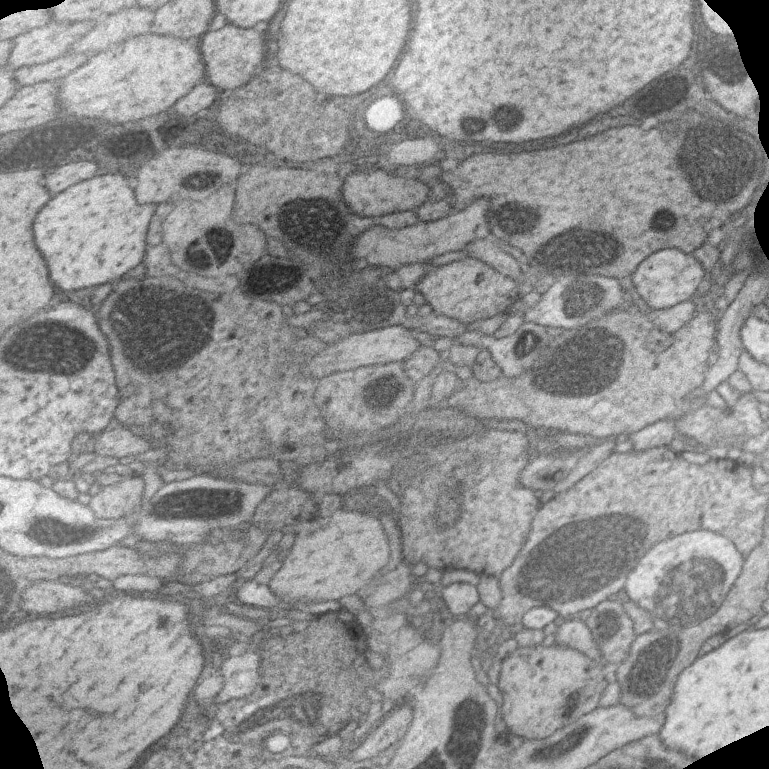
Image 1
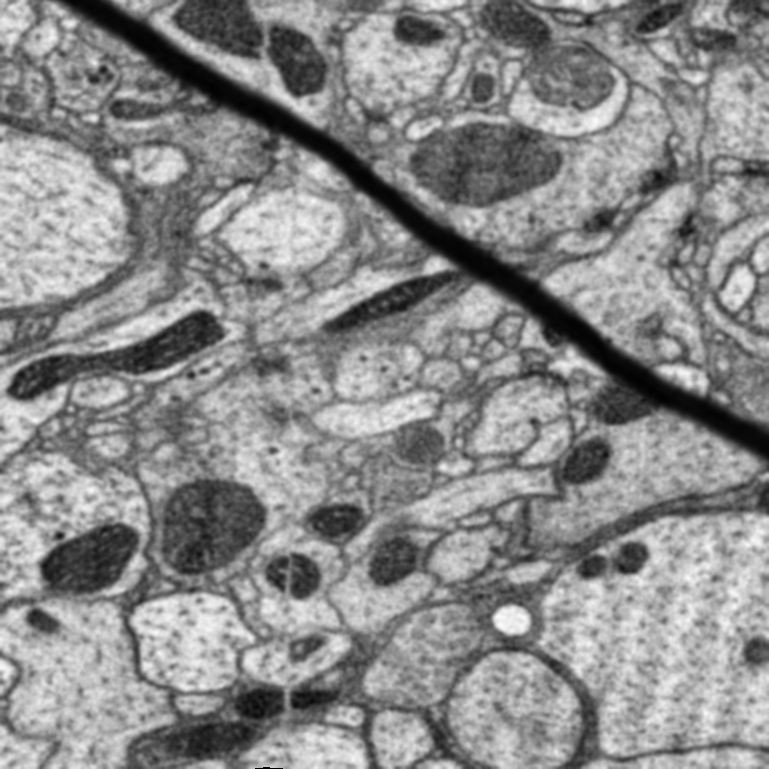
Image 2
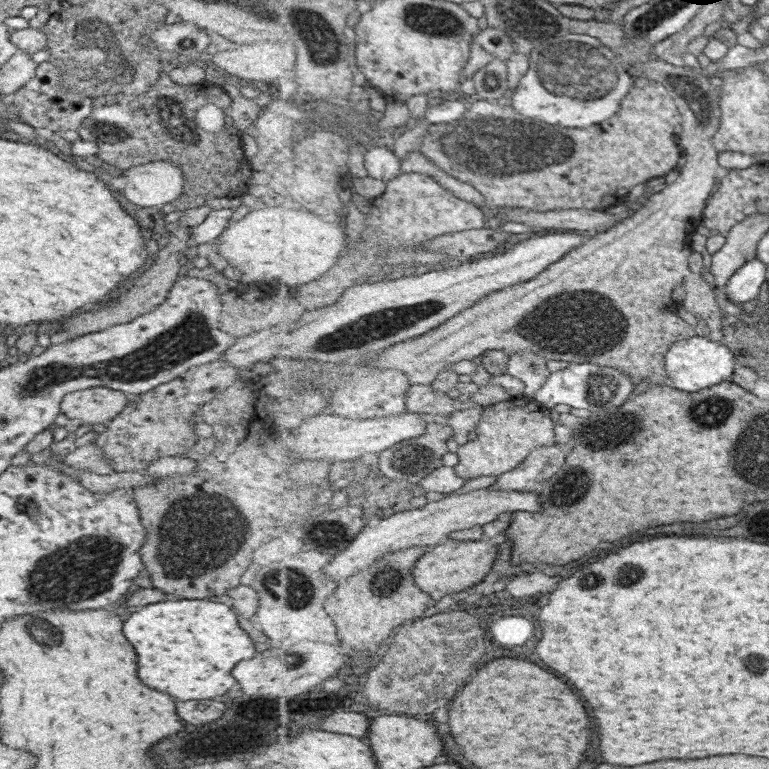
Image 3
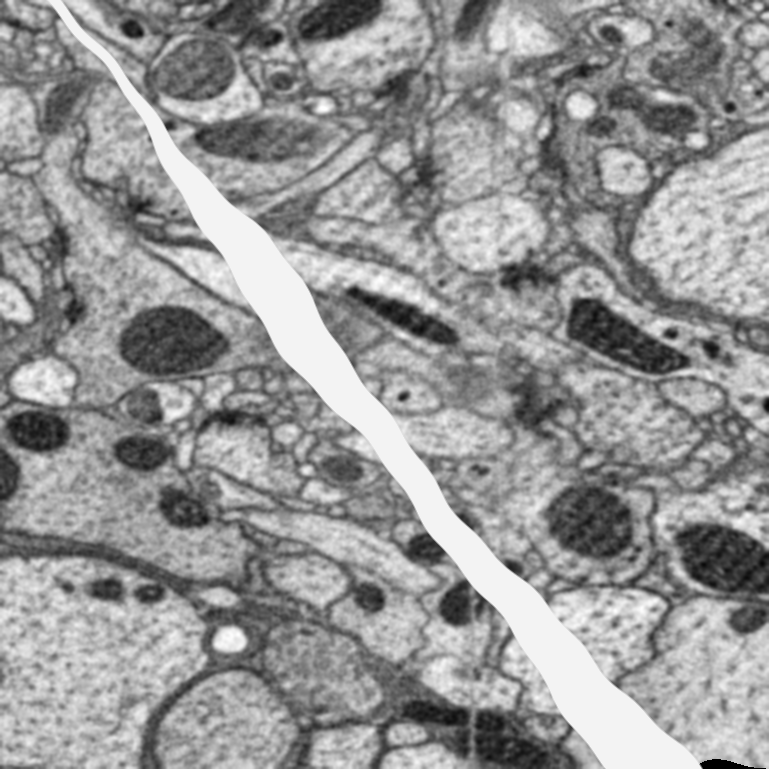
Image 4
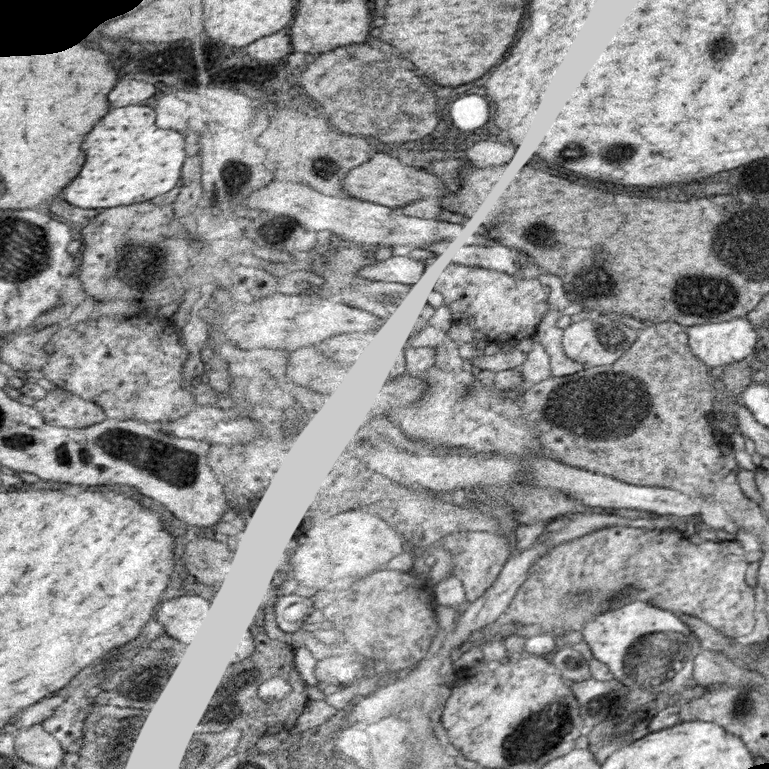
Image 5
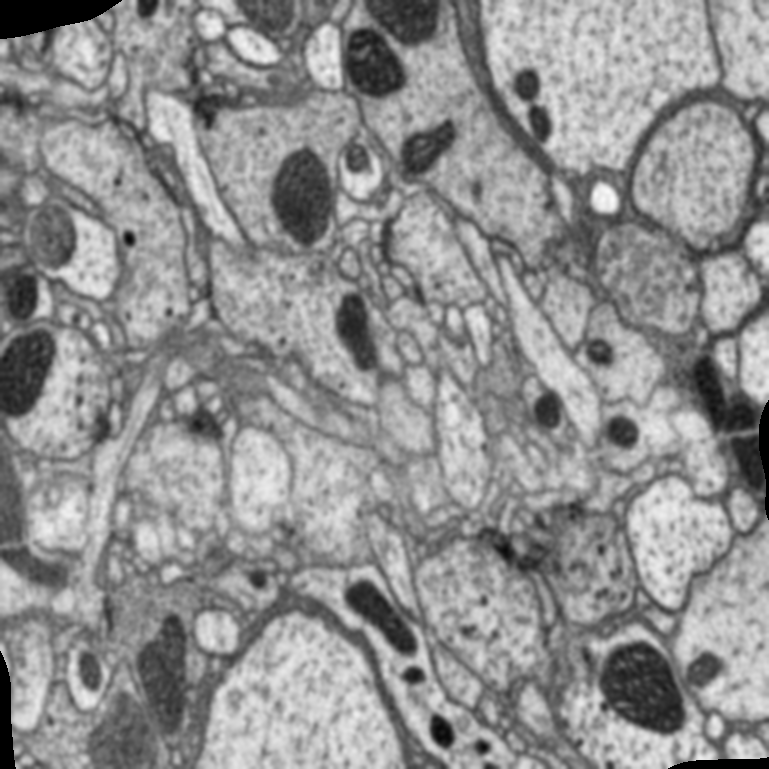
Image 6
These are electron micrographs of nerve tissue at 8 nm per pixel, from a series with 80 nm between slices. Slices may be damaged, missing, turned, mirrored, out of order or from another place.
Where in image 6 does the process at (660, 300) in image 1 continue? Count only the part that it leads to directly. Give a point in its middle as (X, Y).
(323, 53)

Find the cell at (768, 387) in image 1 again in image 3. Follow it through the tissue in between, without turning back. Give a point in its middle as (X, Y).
(743, 242)

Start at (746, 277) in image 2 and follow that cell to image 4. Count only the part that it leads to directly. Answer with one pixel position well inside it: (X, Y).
(5, 297)

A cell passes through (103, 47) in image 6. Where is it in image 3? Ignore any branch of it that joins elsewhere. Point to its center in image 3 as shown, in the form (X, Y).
(754, 118)

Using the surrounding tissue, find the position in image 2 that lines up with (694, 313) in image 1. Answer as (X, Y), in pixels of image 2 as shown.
(680, 342)

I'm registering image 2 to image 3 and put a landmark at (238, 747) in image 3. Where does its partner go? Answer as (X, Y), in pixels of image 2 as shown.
(241, 742)

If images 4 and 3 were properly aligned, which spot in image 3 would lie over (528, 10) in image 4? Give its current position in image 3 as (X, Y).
(262, 27)

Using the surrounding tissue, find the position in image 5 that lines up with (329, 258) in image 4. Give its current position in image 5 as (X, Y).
(489, 484)

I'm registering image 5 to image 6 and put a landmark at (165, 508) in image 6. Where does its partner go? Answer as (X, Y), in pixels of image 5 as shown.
(360, 642)

